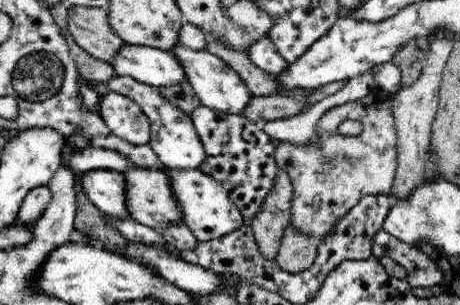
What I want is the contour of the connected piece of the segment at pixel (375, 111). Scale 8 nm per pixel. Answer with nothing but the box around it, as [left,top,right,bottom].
[275,90,398,240]

